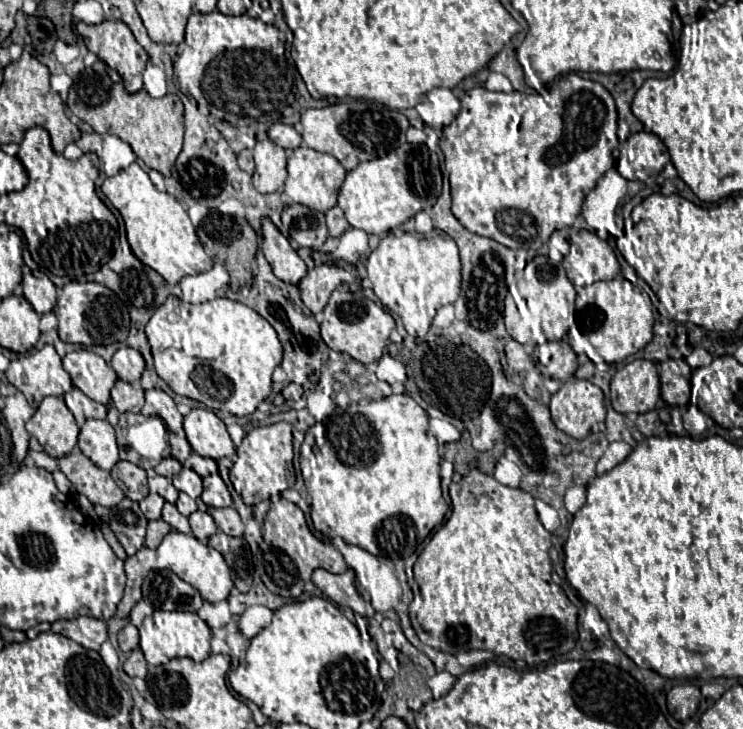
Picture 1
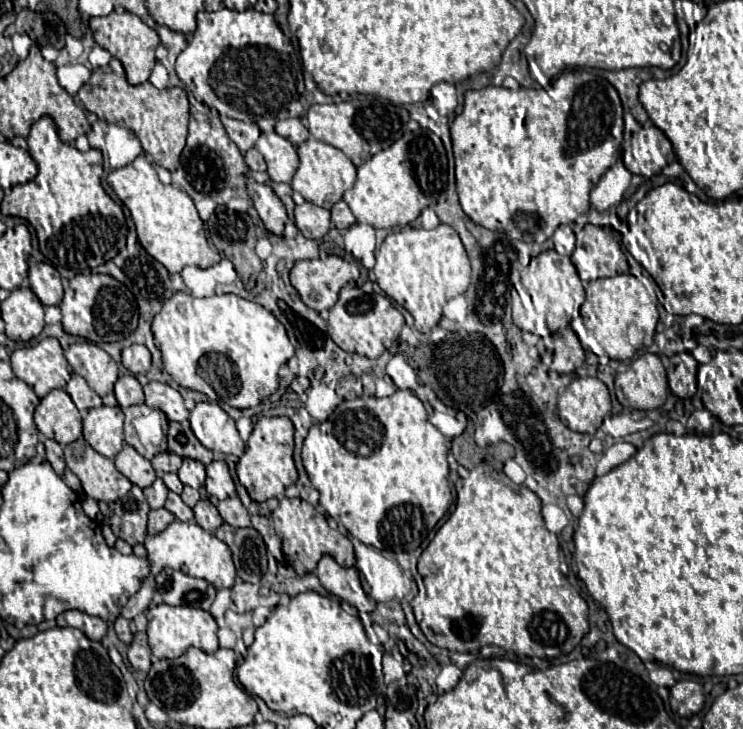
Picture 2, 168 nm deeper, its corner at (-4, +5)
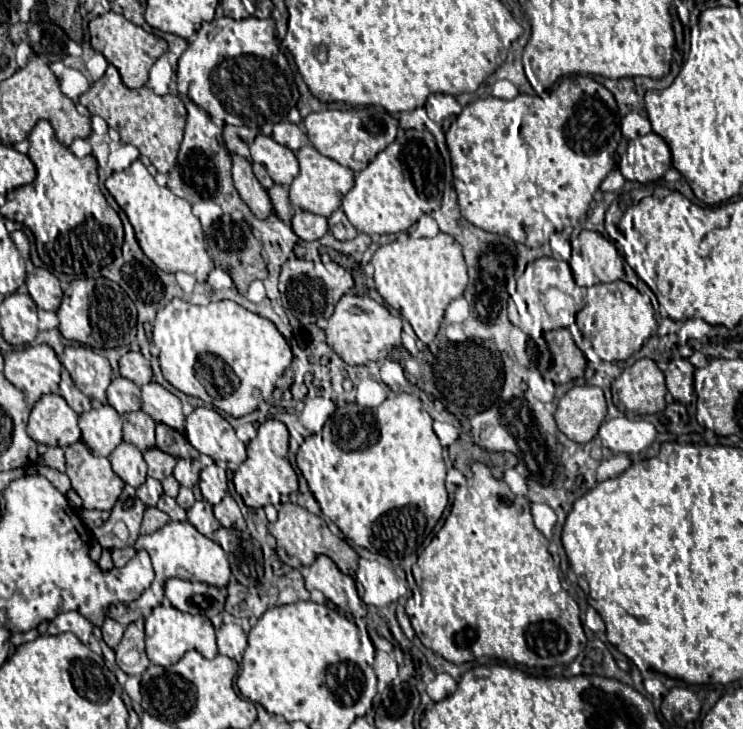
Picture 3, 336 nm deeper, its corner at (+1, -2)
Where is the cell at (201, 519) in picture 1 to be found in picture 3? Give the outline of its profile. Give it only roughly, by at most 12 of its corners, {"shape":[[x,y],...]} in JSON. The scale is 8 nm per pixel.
{"shape":[[208,502],[188,510],[190,524],[204,536],[220,528]]}

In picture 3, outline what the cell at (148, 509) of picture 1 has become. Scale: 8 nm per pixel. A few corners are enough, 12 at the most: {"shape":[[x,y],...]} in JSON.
{"shape":[[154,478],[136,490],[146,506],[156,506],[162,496],[162,484]]}

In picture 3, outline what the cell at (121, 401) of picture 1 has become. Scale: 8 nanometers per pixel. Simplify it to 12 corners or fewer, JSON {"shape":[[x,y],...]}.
{"shape":[[122,376],[108,386],[118,414],[140,410],[140,388]]}

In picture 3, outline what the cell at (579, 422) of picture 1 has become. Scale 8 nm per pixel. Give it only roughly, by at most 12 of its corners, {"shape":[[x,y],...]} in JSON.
{"shape":[[596,386],[570,388],[554,412],[560,432],[590,442],[606,418]]}

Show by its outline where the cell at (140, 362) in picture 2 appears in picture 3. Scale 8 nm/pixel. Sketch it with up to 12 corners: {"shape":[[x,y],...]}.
{"shape":[[140,352],[120,358],[120,374],[138,386],[152,380],[150,362]]}

